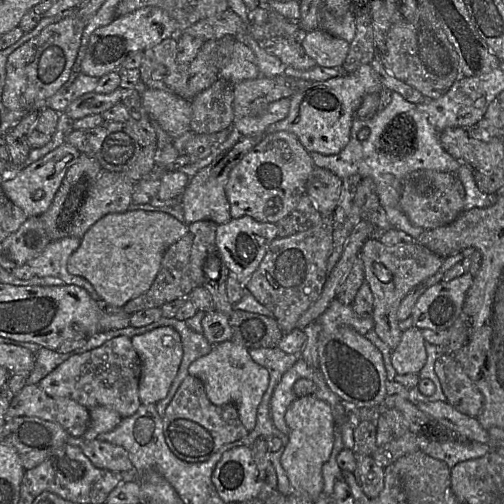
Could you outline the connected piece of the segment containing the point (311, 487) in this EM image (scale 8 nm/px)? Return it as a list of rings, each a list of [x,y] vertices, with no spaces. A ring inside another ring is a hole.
[[[314,395],[298,397],[288,407],[285,422],[289,427],[289,441],[281,456],[281,465],[293,493],[315,500],[323,493],[322,467],[329,460],[334,443],[332,410],[326,402]]]

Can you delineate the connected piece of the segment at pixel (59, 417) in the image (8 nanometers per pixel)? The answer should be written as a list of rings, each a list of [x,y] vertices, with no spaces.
[[[26,384],[14,396],[5,421],[15,417],[37,417],[58,423],[74,437],[82,437],[90,423],[86,407],[69,398],[50,397],[36,384]]]

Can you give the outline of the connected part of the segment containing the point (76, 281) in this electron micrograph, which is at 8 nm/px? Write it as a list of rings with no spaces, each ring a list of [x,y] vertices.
[[[71,236],[51,241],[44,251],[38,257],[29,260],[27,265],[33,269],[35,276],[59,278],[65,285],[76,285],[85,289],[96,302],[103,301],[90,282],[70,274],[67,270],[68,259],[80,244],[81,239]]]

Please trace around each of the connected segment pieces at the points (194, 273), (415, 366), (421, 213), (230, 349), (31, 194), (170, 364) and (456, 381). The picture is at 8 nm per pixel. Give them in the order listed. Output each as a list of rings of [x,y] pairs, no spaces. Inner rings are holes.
[[[207,220],[197,221],[188,225],[189,233],[193,235],[189,274],[195,287],[204,284],[205,262],[210,255],[217,253],[217,227],[216,223]]]
[[[415,326],[402,332],[399,345],[391,352],[391,363],[398,375],[417,374],[426,363],[422,331]]]
[[[418,170],[404,180],[399,205],[413,226],[435,229],[452,223],[465,210],[465,190],[456,173]]]
[[[232,340],[216,344],[209,354],[195,360],[188,371],[202,381],[206,394],[214,405],[235,405],[244,427],[249,432],[255,428],[258,407],[269,386],[269,373],[253,360],[248,348]]]
[[[66,142],[18,174],[6,175],[2,181],[2,191],[11,202],[23,210],[28,218],[39,217],[51,206],[67,171],[77,162],[80,154],[76,147]]]
[[[161,326],[131,338],[133,347],[141,360],[141,377],[138,394],[142,404],[156,404],[167,395],[175,379],[183,355],[179,333],[169,326]]]
[[[441,350],[435,361],[434,371],[447,402],[459,412],[477,417],[483,407],[483,396],[462,365]]]

